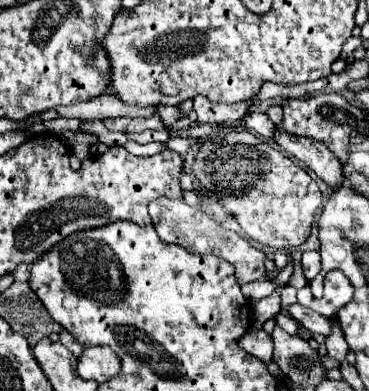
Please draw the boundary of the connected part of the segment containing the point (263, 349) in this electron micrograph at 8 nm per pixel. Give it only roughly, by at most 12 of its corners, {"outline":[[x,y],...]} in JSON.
{"outline":[[262,329],[240,337],[240,347],[260,361],[272,361],[272,339]]}

